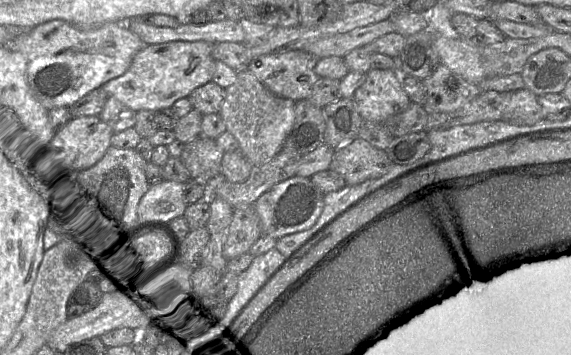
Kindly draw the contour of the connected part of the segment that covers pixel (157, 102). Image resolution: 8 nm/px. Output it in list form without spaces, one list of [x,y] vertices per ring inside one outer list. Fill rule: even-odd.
[[[200,40],[171,41],[144,46],[135,54],[129,69],[125,73],[109,80],[103,84],[102,88],[108,96],[115,97],[135,112],[171,108],[178,99],[188,97],[196,88],[212,81],[216,63],[212,55],[214,44]]]

